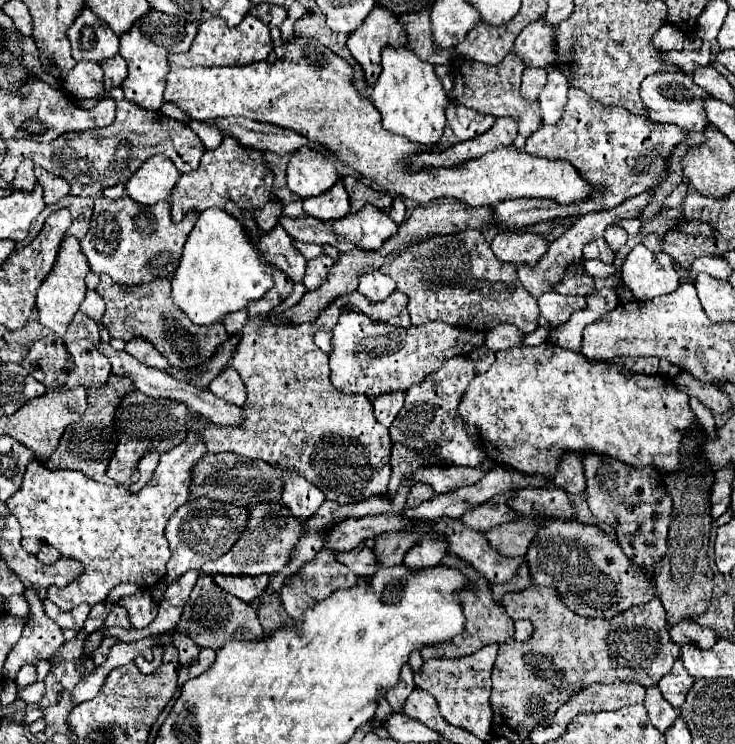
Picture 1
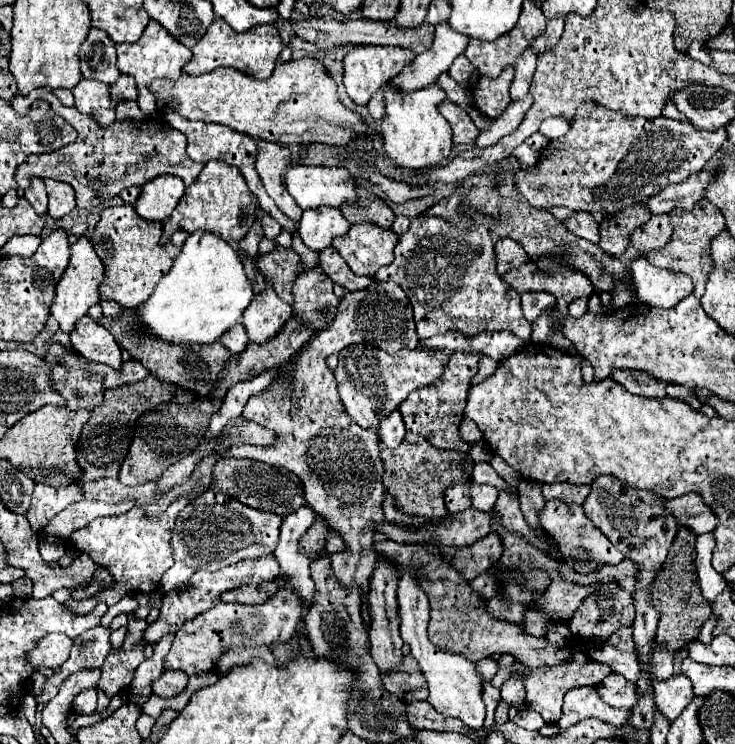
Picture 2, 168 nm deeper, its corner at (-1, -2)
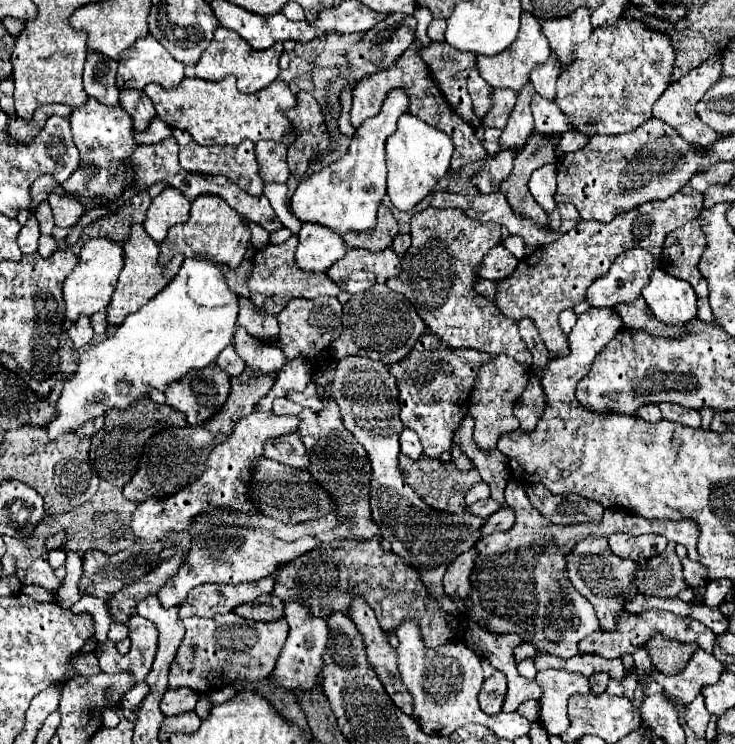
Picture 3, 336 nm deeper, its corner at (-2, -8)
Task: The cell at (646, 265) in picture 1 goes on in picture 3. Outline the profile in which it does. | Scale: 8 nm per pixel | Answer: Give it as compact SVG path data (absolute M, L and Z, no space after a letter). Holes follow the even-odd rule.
M655 270L651 282L643 288L641 296L651 312L669 326L683 326L697 316L697 296L689 282Z

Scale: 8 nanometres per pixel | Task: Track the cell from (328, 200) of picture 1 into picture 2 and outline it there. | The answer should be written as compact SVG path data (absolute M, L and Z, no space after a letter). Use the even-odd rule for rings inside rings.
M316 208L316 210L304 210L302 220L298 222L298 236L310 250L322 252L332 244L334 238L344 236L348 228L350 224L348 220L344 220L340 210Z

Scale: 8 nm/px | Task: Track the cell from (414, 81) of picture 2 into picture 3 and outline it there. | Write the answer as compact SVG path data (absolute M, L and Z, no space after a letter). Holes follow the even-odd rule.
M393 88L379 114L365 120L351 140L347 154L331 165L299 180L295 194L291 196L291 212L301 222L317 222L331 230L345 234L347 230L369 230L375 226L377 206L385 196L385 140L395 130L399 116L409 108L409 96L405 88Z

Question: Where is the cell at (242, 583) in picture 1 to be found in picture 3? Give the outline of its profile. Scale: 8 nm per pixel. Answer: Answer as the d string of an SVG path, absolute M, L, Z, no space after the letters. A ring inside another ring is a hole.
M271 598L269 604L241 604L233 612L243 618L269 622L269 620L277 620L279 616L283 616L283 602L279 598Z

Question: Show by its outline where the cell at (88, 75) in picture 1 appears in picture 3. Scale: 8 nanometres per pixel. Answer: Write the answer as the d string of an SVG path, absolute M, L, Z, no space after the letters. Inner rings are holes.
M89 98L81 108L73 108L69 122L75 144L81 152L81 164L73 176L63 182L63 188L81 196L97 196L97 192L113 192L113 188L121 188L119 184L129 184L131 176L127 156L137 146L129 114L121 106L107 106L95 98Z

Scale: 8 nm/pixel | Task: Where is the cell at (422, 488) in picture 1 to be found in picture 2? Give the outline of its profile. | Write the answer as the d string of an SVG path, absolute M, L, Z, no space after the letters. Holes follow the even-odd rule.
M408 432L402 444L394 450L382 450L384 462L384 486L396 498L396 506L406 514L418 514L426 518L442 518L448 514L444 506L444 490L456 482L472 480L472 456L456 450L438 450L418 434Z

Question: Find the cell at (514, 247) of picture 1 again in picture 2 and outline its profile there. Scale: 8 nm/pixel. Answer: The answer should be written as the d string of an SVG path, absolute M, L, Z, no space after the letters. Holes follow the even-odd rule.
M502 238L496 242L494 246L496 250L496 272L502 276L512 268L518 268L522 264L526 264L530 258L524 254L524 250L520 248L518 242L514 242L512 238Z

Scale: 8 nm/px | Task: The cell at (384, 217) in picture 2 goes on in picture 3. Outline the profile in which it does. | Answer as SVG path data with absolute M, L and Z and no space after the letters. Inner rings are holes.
M381 204L377 210L377 224L373 230L365 230L365 232L347 232L343 236L347 246L357 246L357 248L367 248L371 252L381 250L391 246L391 240L399 234L397 230L397 222L391 214L391 210Z

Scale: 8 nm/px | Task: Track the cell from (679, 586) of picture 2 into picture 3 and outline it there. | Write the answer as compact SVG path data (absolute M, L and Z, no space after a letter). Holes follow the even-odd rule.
M655 634L647 642L647 648L649 652L653 652L653 664L657 670L661 670L663 674L679 674L697 650L697 644L679 642L665 638L663 634Z

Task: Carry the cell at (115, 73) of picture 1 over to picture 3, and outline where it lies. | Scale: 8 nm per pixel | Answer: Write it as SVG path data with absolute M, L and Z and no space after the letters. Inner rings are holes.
M121 90L121 108L131 116L135 130L145 130L149 120L155 118L151 100L141 90Z

